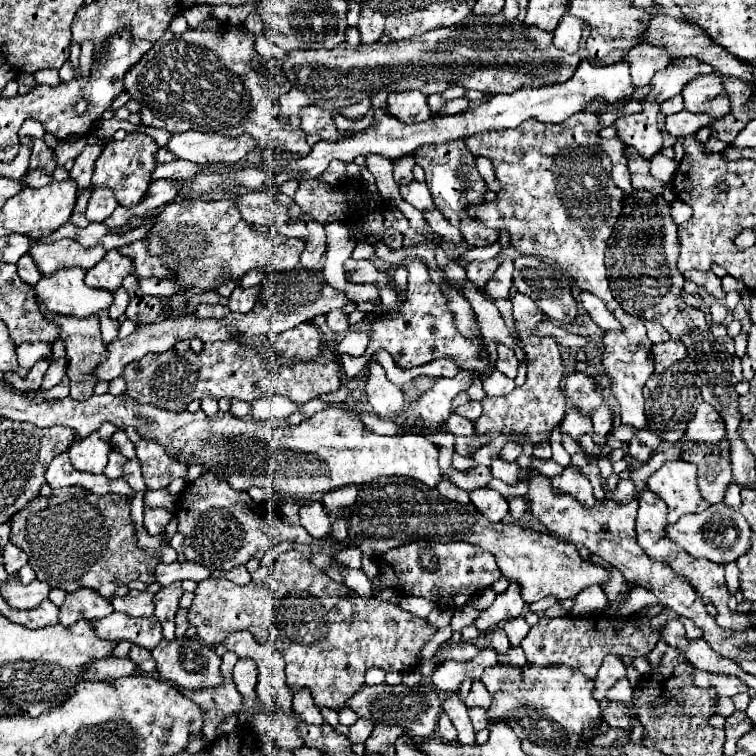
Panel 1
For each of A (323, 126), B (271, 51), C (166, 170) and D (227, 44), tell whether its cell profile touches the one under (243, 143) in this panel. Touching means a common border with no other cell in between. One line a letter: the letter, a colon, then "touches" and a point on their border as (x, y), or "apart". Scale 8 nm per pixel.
A: apart
B: apart
C: touches (190, 161)
D: touches (219, 134)

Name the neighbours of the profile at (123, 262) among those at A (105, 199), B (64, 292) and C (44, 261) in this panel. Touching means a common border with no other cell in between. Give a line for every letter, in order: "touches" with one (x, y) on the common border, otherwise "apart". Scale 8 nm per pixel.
A: apart
B: touches (94, 287)
C: touches (96, 262)

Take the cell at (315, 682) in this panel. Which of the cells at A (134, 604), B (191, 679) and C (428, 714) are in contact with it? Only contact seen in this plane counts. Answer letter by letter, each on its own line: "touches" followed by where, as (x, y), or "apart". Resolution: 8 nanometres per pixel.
A: apart
B: touches (204, 642)
C: touches (355, 693)

